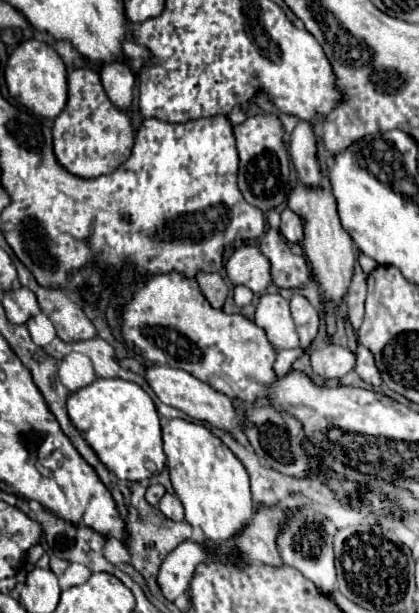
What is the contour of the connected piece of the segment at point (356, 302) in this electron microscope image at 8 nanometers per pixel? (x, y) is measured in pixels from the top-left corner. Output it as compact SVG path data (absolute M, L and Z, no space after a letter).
M356 266L348 296L346 296L346 304L348 304L348 318L352 322L352 328L358 330L364 318L364 300L366 300L366 274L360 270L360 266Z

